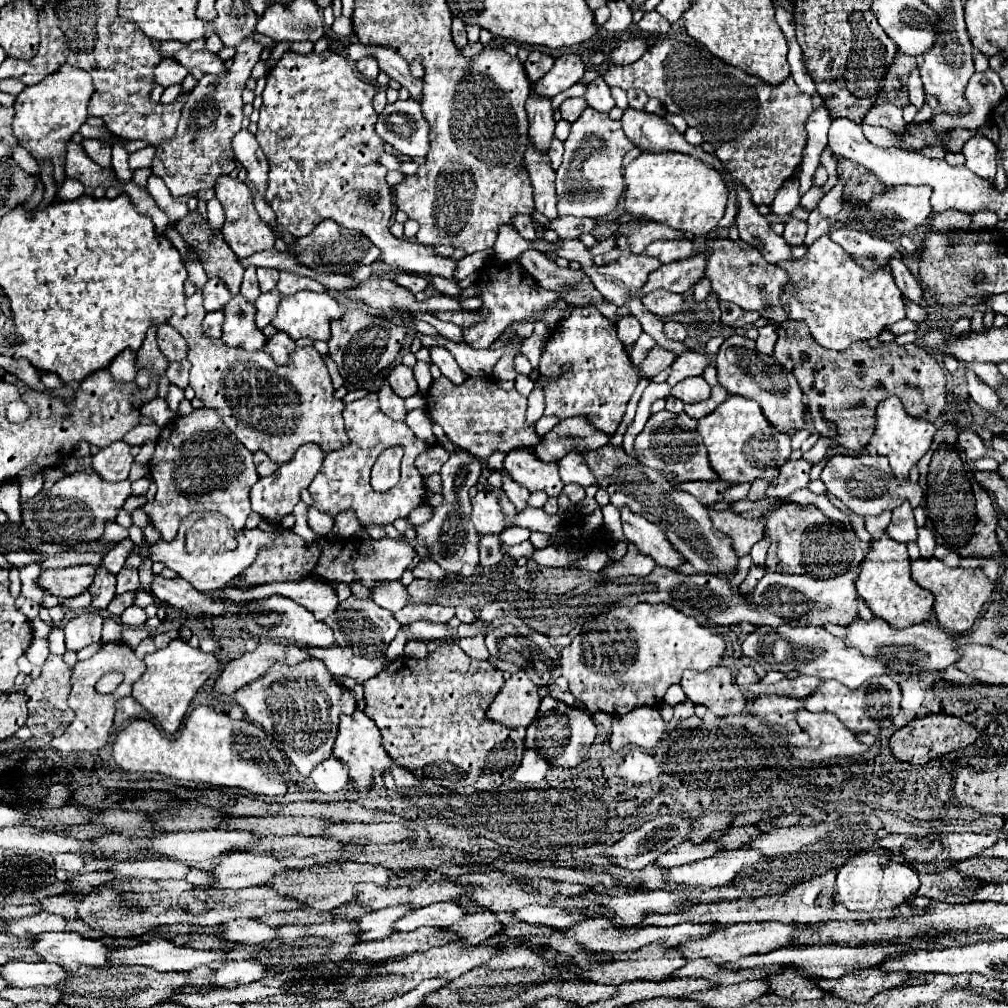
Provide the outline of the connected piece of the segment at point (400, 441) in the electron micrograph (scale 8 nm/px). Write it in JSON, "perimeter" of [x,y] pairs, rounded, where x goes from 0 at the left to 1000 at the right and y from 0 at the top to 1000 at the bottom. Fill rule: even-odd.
{"perimeter":[[[366,390],[360,396],[352,396],[348,400],[342,400],[340,418],[342,418],[344,432],[348,432],[348,438],[344,443],[338,443],[334,447],[324,449],[322,459],[318,463],[318,469],[307,481],[307,489],[313,497],[313,503],[318,509],[324,509],[326,513],[334,513],[336,509],[348,505],[360,525],[384,523],[392,515],[404,513],[422,495],[422,487],[424,487],[422,475],[416,471],[416,467],[412,463],[412,455],[416,449],[424,447],[426,441],[422,438],[418,438],[408,428],[408,424],[404,420],[390,418],[382,410],[378,410],[372,390]],[[392,441],[398,441],[402,445],[400,459],[398,459],[398,475],[384,489],[372,489],[366,479],[368,463],[370,463],[372,455],[384,443],[392,443]]]}

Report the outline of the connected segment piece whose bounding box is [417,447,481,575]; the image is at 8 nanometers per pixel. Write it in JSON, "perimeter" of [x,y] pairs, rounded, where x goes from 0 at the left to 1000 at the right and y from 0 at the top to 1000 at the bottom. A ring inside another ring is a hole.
{"perimeter":[[[453,445],[447,449],[445,457],[438,463],[439,473],[439,493],[441,499],[434,505],[430,505],[430,513],[414,523],[414,533],[424,539],[424,545],[428,549],[428,555],[436,559],[443,568],[455,570],[459,563],[473,563],[475,561],[475,547],[473,547],[473,527],[467,521],[465,509],[465,485],[473,481],[477,471],[477,455],[469,449],[463,449],[463,445]]]}

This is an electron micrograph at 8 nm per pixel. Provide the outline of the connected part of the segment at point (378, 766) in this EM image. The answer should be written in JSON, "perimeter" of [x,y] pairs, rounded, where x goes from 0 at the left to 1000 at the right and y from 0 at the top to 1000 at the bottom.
{"perimeter":[[[352,703],[350,709],[338,709],[336,729],[334,729],[332,739],[330,739],[330,749],[334,753],[338,753],[340,757],[344,757],[346,771],[352,777],[350,781],[354,785],[364,785],[368,781],[368,777],[370,777],[370,771],[380,767],[384,761],[390,759],[388,751],[378,741],[378,727],[376,727],[376,723],[370,719],[370,715],[358,703]]]}

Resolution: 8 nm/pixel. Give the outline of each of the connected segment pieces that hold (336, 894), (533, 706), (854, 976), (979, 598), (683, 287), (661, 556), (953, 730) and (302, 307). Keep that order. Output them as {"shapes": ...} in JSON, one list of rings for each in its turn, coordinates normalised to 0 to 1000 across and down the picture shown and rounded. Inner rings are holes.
{"shapes":[[[[328,854],[328,856],[314,856],[309,860],[301,862],[289,862],[285,866],[279,866],[273,874],[269,874],[269,880],[275,884],[289,888],[297,894],[301,894],[307,902],[313,904],[326,904],[336,898],[352,894],[352,880],[356,876],[374,876],[374,878],[384,878],[388,872],[388,862],[376,860],[376,858],[366,858],[366,856],[354,856],[354,854]]],[[[515,664],[501,676],[499,684],[483,703],[483,711],[509,723],[525,721],[533,709],[535,697],[535,682],[523,672],[519,664]]],[[[874,959],[856,961],[850,965],[840,965],[830,971],[813,971],[811,975],[814,981],[826,985],[828,989],[842,991],[848,995],[862,993],[868,985],[884,979],[892,979],[900,975],[906,969],[906,965],[884,965]]],[[[924,553],[924,555],[910,555],[904,559],[906,566],[906,576],[914,580],[916,584],[922,584],[928,592],[926,600],[926,610],[932,618],[932,622],[939,628],[959,628],[967,620],[967,614],[973,608],[975,598],[981,594],[985,586],[985,578],[975,570],[975,566],[969,564],[955,564],[955,563],[939,563],[934,555]]],[[[697,253],[664,261],[664,263],[656,263],[652,269],[644,273],[640,285],[636,287],[636,293],[654,285],[660,285],[662,289],[668,289],[668,291],[680,291],[697,275],[697,267],[699,267]]],[[[616,503],[614,509],[616,509],[616,519],[618,519],[620,533],[626,539],[630,539],[636,549],[646,551],[652,561],[658,561],[658,563],[664,563],[664,564],[674,564],[676,563],[678,551],[674,551],[666,543],[660,529],[654,527],[654,523],[650,519],[644,519],[634,509],[628,509],[622,503]]],[[[932,707],[932,709],[920,709],[916,713],[908,713],[908,715],[900,717],[898,721],[894,721],[892,725],[886,727],[886,731],[882,733],[882,739],[884,739],[884,747],[892,755],[914,759],[914,757],[930,753],[941,745],[947,745],[951,741],[959,741],[959,739],[967,737],[967,733],[969,733],[969,723],[963,717],[959,717],[947,709]]],[[[297,289],[287,295],[279,295],[273,316],[273,326],[287,330],[291,336],[309,334],[326,338],[326,318],[336,316],[340,307],[326,289]]]]}

